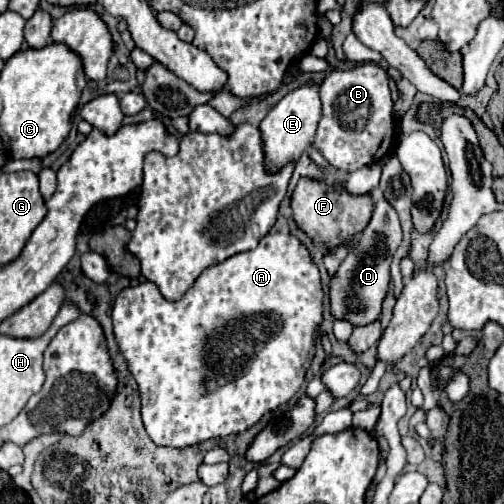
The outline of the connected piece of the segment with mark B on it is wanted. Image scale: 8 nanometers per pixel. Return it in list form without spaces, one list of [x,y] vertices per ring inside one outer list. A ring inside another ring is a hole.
[[[357,64],[351,70],[335,68],[321,84],[321,102],[323,114],[313,144],[333,168],[353,172],[391,152],[395,134],[393,100],[387,86],[387,74],[381,66]]]

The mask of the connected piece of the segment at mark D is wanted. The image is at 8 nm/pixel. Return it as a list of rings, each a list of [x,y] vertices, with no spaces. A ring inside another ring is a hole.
[[[383,196],[375,200],[371,222],[361,234],[355,246],[347,250],[337,276],[331,280],[331,314],[333,318],[347,318],[353,326],[365,326],[379,318],[381,304],[389,292],[389,264],[403,240],[397,210]]]

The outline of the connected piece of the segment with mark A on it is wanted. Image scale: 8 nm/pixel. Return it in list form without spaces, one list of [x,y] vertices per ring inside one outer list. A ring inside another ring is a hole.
[[[275,232],[275,234],[267,234],[261,238],[259,246],[255,250],[249,252],[241,252],[235,254],[219,264],[209,266],[197,280],[195,284],[185,292],[183,298],[169,302],[163,298],[163,294],[159,292],[157,284],[153,282],[143,282],[137,286],[129,286],[125,288],[113,304],[113,330],[115,330],[115,338],[121,346],[121,352],[125,354],[127,362],[129,362],[129,370],[133,374],[133,378],[137,378],[139,390],[141,390],[141,414],[143,414],[143,424],[145,430],[149,434],[149,438],[159,444],[159,446],[169,446],[169,448],[187,448],[187,446],[195,446],[201,444],[205,440],[213,440],[213,438],[225,438],[231,434],[243,434],[245,430],[249,430],[253,424],[257,424],[267,412],[275,410],[277,406],[289,402],[295,392],[301,388],[303,380],[305,380],[305,366],[307,360],[313,356],[315,350],[315,340],[319,336],[319,326],[323,322],[323,286],[321,286],[321,276],[319,276],[319,268],[315,266],[309,250],[301,244],[299,238],[295,238],[293,234],[283,234],[283,232]],[[233,324],[237,324],[237,374],[233,374],[233,378],[217,378],[217,374],[213,374],[213,370],[209,370],[209,362],[205,362],[205,346],[209,346],[209,338],[217,338],[217,334],[223,334],[225,330],[229,330]]]

